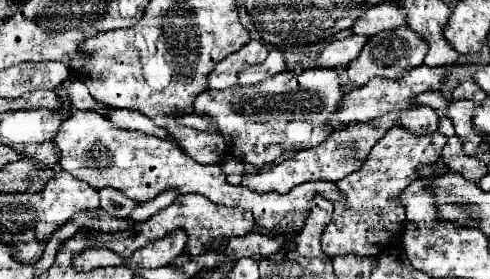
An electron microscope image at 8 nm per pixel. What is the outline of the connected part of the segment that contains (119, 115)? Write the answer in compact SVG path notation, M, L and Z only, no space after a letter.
M110 109L110 115L108 115L108 121L114 125L114 127L124 127L124 129L140 129L144 133L152 133L156 137L162 137L162 139L170 139L174 141L164 129L160 127L152 127L152 121L142 117L142 113L136 113L136 111L126 111L126 109Z

